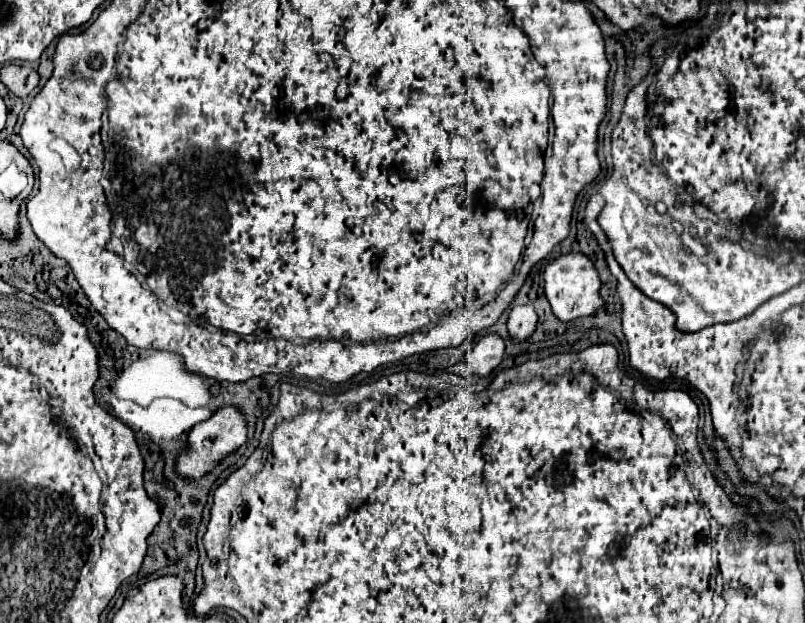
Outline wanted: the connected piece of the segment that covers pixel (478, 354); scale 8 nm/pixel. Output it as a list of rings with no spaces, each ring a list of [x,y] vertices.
[[[488,333],[466,355],[466,363],[476,375],[482,375],[482,377],[490,375],[500,365],[502,357],[504,357],[504,347],[506,345],[500,335]]]

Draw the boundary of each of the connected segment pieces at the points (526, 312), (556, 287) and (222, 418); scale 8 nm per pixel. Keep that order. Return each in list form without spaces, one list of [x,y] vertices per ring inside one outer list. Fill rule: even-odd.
[[[516,305],[508,315],[508,333],[516,339],[526,339],[534,333],[538,323],[538,313],[532,305]]]
[[[584,253],[560,255],[544,269],[544,293],[552,307],[552,313],[560,321],[572,321],[576,317],[596,313],[596,309],[602,305],[598,291],[600,291],[600,277],[592,261]]]
[[[226,405],[220,407],[208,421],[202,421],[198,425],[194,425],[188,433],[188,443],[190,447],[186,449],[186,453],[182,453],[178,457],[178,465],[176,471],[180,475],[186,475],[188,479],[198,479],[204,473],[208,473],[222,457],[226,457],[228,453],[236,451],[248,437],[248,419],[246,413],[236,407],[236,405]]]

